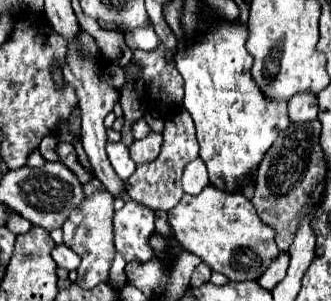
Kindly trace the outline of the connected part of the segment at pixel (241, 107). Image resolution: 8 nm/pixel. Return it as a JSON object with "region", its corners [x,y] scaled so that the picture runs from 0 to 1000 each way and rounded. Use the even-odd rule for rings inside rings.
{"region":[[[731,76],[647,83],[634,90],[586,150],[562,163],[544,150],[526,209],[556,256],[556,362],[580,382],[592,415],[592,449],[604,475],[604,528],[622,542],[634,575],[634,608],[671,635],[737,635],[767,608],[773,561],[798,528],[798,508],[822,488],[834,455],[870,429],[876,395],[864,342],[828,342],[792,322],[779,282],[755,249],[761,183],[743,169],[749,96]]]}

